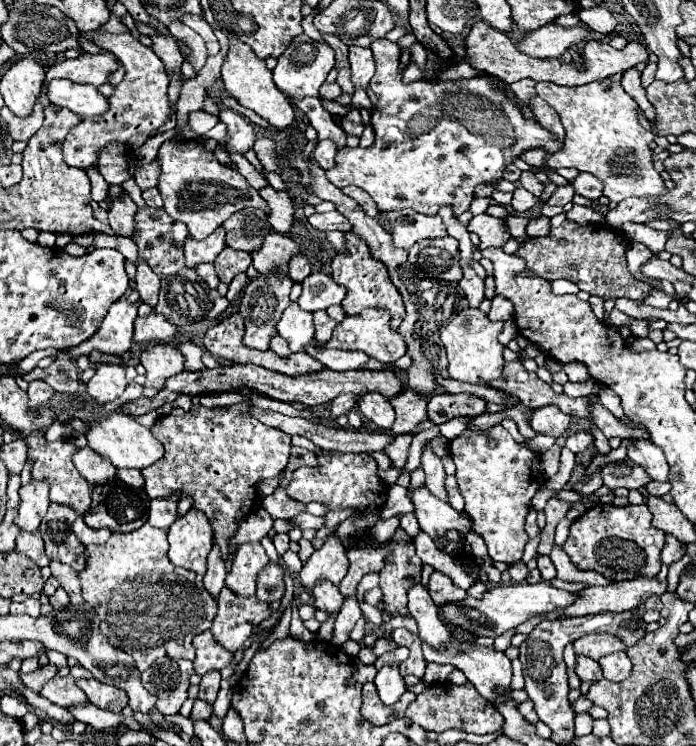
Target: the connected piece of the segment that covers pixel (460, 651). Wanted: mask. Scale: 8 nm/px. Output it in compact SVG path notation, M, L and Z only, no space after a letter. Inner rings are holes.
M422 643L422 651L424 651L424 657L426 661L434 661L434 663L450 663L454 665L456 669L460 669L468 681L476 687L476 691L486 697L490 703L500 703L500 701L514 701L514 703L524 703L528 699L528 695L524 691L516 691L510 687L510 681L512 681L512 665L510 665L510 659L506 657L506 653L502 651L496 651L496 649L488 649L488 647L474 647L474 645L454 645L454 643L448 643L444 651L434 651L428 643Z

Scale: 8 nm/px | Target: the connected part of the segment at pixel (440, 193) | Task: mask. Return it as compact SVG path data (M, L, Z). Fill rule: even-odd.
M378 39L370 45L376 61L376 75L370 81L370 89L376 93L378 103L372 109L372 127L376 139L370 147L344 147L336 153L336 165L326 171L326 177L336 187L356 185L364 189L376 203L380 211L404 209L410 207L424 215L436 215L440 207L448 205L454 211L454 217L470 209L474 197L474 187L478 183L494 183L502 177L506 163L520 157L522 151L532 147L542 147L548 153L554 153L562 147L560 141L544 127L522 117L518 109L518 99L508 89L500 91L492 85L490 77L472 77L472 79L420 79L414 83L402 83L402 73L398 67L400 47L388 39ZM500 137L500 155L490 155L496 149Z

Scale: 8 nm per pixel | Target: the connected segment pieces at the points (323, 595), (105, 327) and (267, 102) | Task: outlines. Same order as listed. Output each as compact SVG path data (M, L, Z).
M320 581L310 593L314 597L316 609L320 609L320 611L324 611L328 615L334 615L334 613L338 613L342 609L344 597L340 595L336 585L330 585L330 581Z
M116 301L108 309L100 329L90 339L70 349L72 359L76 359L82 353L90 355L90 351L94 349L102 353L114 353L114 355L126 353L132 347L134 321L136 321L136 307L128 301Z
M230 37L230 51L228 51L228 55L224 59L224 65L222 65L222 83L224 83L226 91L240 105L252 109L256 115L260 115L264 121L268 121L270 127L274 127L278 131L292 133L294 121L296 121L296 113L294 113L292 103L274 85L272 71L266 67L266 63L262 59L258 59L256 53L248 45L240 43L234 37Z

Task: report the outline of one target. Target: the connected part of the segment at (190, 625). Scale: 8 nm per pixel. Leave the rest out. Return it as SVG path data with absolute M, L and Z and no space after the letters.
M144 523L140 529L134 529L130 533L114 533L104 545L90 545L86 547L86 551L86 569L78 573L82 597L92 605L94 615L100 619L98 627L110 639L110 643L124 653L130 653L140 671L146 671L158 657L192 661L196 657L192 639L198 633L210 629L218 605L210 597L210 593L206 593L200 575L190 573L182 567L176 571L176 567L168 561L166 531L154 529L152 525Z

